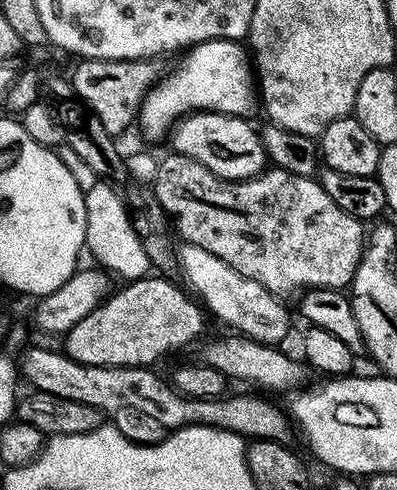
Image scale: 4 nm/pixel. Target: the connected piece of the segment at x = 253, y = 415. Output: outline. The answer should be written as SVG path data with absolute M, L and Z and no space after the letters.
M28 349L18 357L18 369L29 381L31 388L38 393L49 393L50 395L62 395L62 399L74 399L74 403L86 403L90 407L98 407L105 415L112 415L119 409L133 409L136 413L141 413L144 417L149 417L152 421L157 421L160 425L165 425L165 430L175 431L185 429L187 425L209 425L215 429L225 429L231 433L239 433L245 439L259 439L262 441L282 441L291 442L294 425L289 414L284 413L276 405L271 405L268 401L263 401L260 397L251 397L248 393L240 393L237 397L225 395L214 399L194 399L187 397L177 391L171 380L159 377L152 367L142 365L123 365L122 367L90 367L70 359L62 351L56 353L52 349Z

